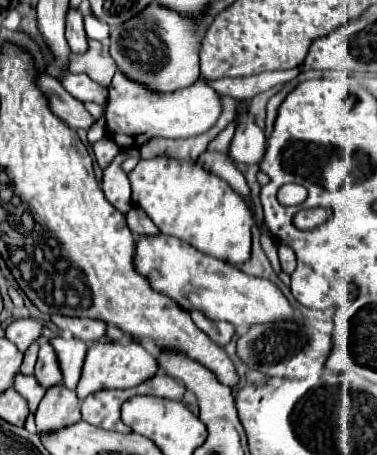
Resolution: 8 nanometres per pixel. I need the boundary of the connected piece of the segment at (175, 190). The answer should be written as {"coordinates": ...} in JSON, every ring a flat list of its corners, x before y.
{"coordinates":[[154,157,150,161,140,161,128,173,128,179,132,185,132,203,144,209,162,233,184,239,198,251,232,265,242,265,250,259,252,211,244,197,222,177,194,161]]}

